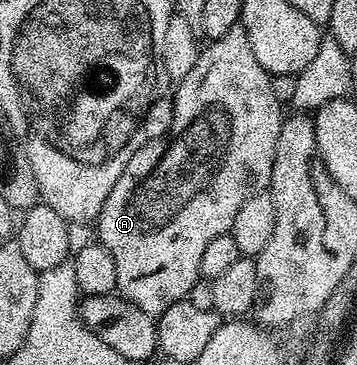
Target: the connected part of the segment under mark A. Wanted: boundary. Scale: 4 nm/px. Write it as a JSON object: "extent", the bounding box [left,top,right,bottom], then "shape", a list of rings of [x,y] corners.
{"extent":[94,25,282,317],"shape":[[[238,25],[230,29],[230,33],[211,40],[207,46],[201,50],[194,69],[190,69],[190,73],[186,73],[186,77],[179,80],[175,88],[172,100],[172,123],[168,131],[162,138],[151,139],[146,145],[142,145],[142,149],[138,149],[138,153],[130,157],[126,169],[122,169],[122,177],[118,177],[118,185],[110,189],[110,197],[106,197],[106,205],[102,205],[94,223],[95,234],[96,231],[100,234],[97,235],[98,241],[106,249],[110,249],[110,257],[114,257],[114,265],[118,269],[116,291],[134,305],[138,305],[138,309],[142,309],[153,317],[159,317],[163,311],[170,309],[170,305],[188,298],[190,289],[194,289],[194,285],[201,282],[200,266],[202,265],[202,252],[206,250],[206,245],[210,245],[214,237],[229,234],[238,209],[242,209],[242,205],[245,201],[250,201],[250,197],[254,197],[260,191],[268,191],[272,182],[274,149],[278,145],[278,133],[282,122],[280,103],[276,100],[275,89],[272,88],[273,76],[269,75],[266,69],[262,69],[262,65],[258,65],[258,57],[254,57],[254,49],[250,49],[250,37],[246,37],[246,29],[242,26]]]}

